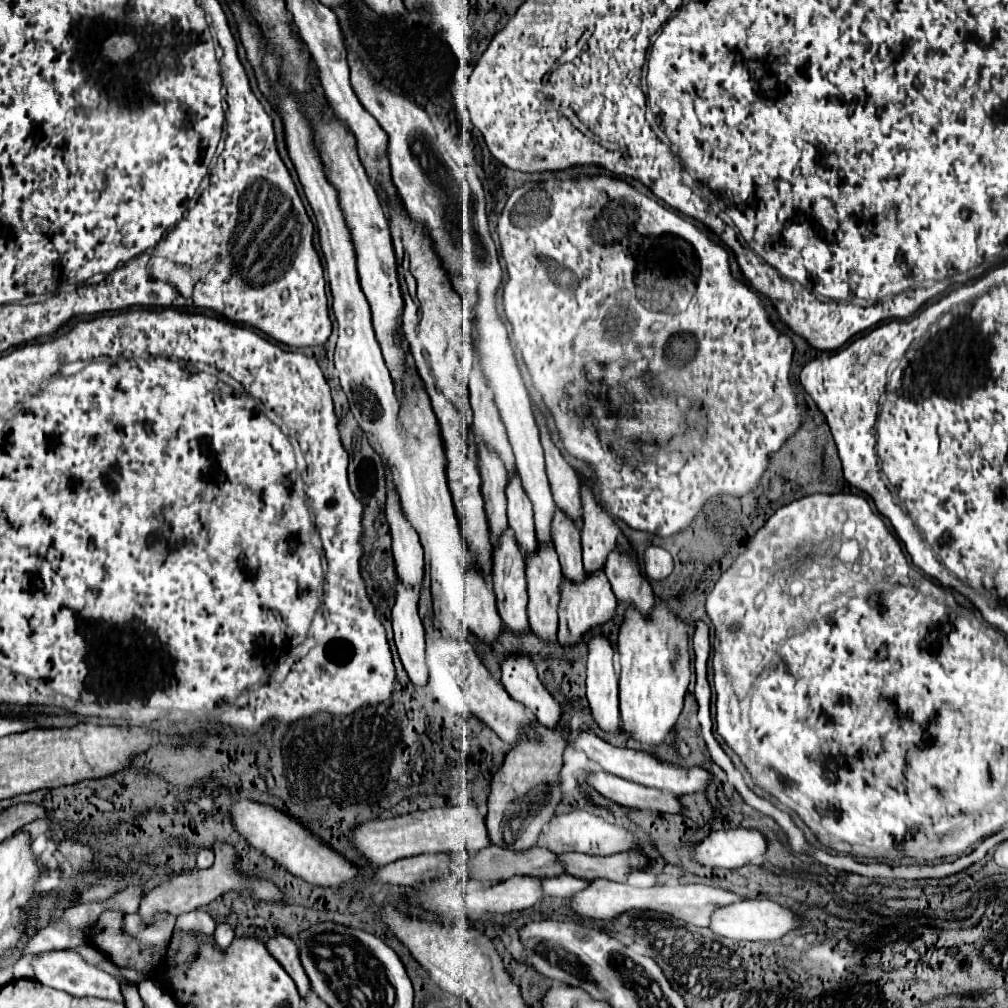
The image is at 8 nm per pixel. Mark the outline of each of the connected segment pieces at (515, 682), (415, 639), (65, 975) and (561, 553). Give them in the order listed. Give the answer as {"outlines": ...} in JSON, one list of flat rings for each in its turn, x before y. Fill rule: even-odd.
{"outlines":[[[510,656,502,662,502,684,506,692,524,704,538,724,550,730,560,728,564,708,550,696,536,676,536,666,526,656]],[[398,582,396,588,396,604,392,610,392,626,394,626,394,642,408,672,412,684,416,688,424,688,428,684,428,666,426,666,426,636,424,626,418,616,418,592,414,588]],[[50,950,50,952,42,952,34,958,32,962,36,980,52,986,56,990,64,990,70,992,72,996,96,996,96,998,110,998,110,1000,120,1000,124,1002,122,994,120,994,120,980,110,976,108,972,102,972,96,964,86,962,78,952,74,950]],[[556,510,552,536,556,544,556,554,562,564,562,574,572,582,580,584,584,580,584,566,582,566,582,550,580,550,580,530,574,528,570,518]]]}

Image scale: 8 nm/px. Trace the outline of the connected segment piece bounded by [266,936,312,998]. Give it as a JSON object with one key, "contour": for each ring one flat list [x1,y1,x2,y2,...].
{"contour":[[276,936,266,944,266,948,280,962,280,966,290,974,290,978,296,982,300,996,302,998,308,996,312,992,312,988,310,988,310,980,302,968,302,962,298,960,296,944,286,936]]}

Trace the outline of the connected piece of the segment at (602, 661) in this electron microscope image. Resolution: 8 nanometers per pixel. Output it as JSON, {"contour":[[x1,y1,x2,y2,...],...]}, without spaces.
{"contour":[[592,636,588,642,588,702,600,730,616,736,620,732,618,676,614,672,614,648,604,636]]}

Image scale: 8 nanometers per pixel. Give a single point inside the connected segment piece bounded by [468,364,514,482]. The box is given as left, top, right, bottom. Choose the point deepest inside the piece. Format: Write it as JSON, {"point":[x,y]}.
{"point":[487,423]}

